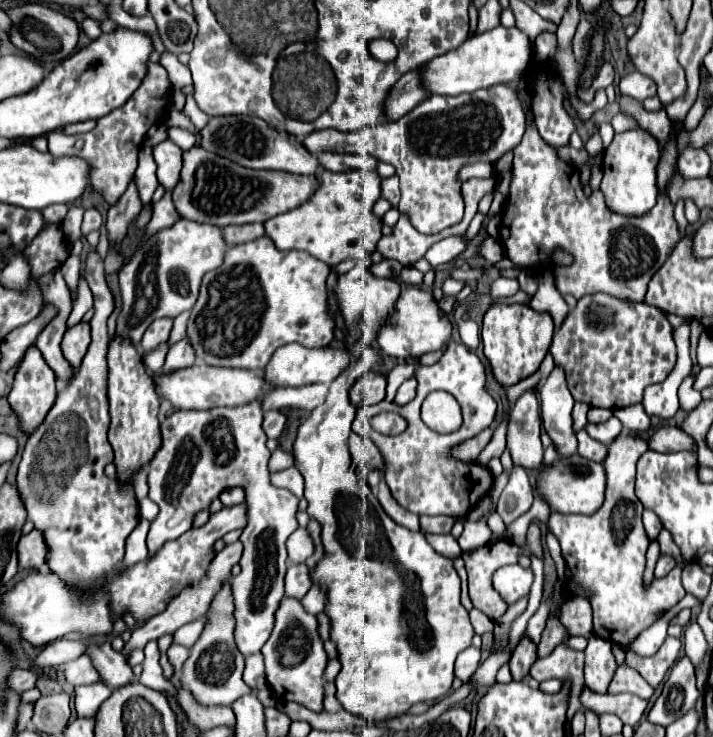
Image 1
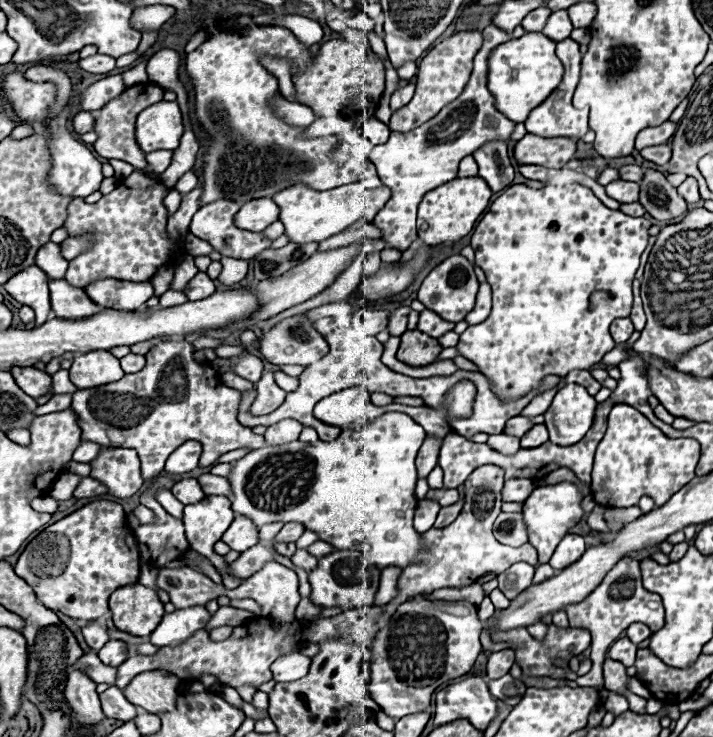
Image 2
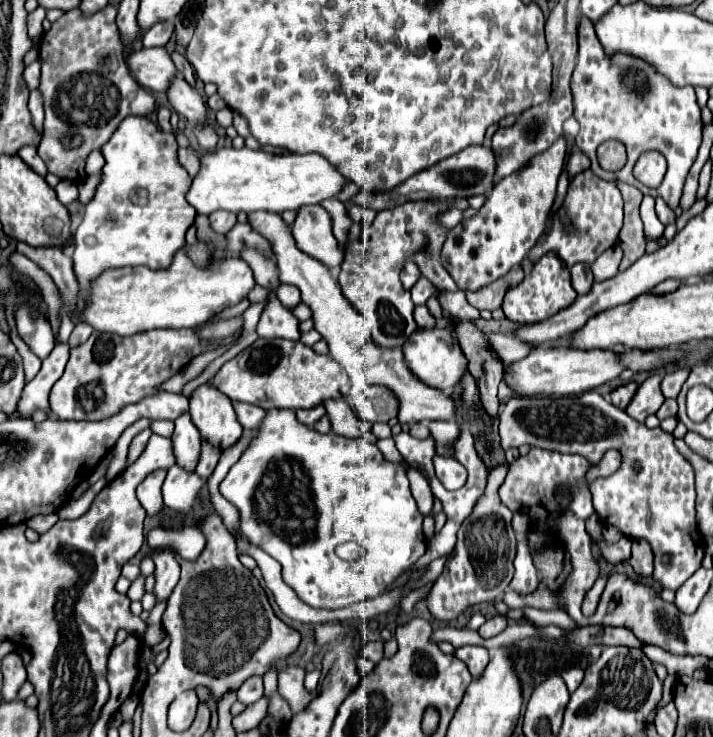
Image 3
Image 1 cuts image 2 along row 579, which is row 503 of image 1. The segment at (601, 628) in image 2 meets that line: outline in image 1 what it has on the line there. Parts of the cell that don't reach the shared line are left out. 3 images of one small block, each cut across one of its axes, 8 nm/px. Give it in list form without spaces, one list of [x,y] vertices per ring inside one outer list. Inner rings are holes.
[[[622,434],[608,448],[608,458],[604,468],[608,470],[608,494],[604,506],[592,516],[572,516],[552,512],[548,528],[556,534],[562,556],[570,570],[570,578],[564,584],[566,598],[584,596],[590,600],[594,610],[594,634],[608,642],[626,646],[626,664],[634,668],[652,688],[664,680],[666,672],[676,664],[678,652],[682,648],[680,640],[672,640],[670,648],[660,648],[660,656],[640,656],[630,646],[638,640],[640,632],[650,628],[664,612],[674,608],[686,594],[680,574],[682,568],[674,568],[668,576],[644,584],[646,568],[646,550],[650,546],[648,534],[642,524],[642,506],[634,494],[634,476],[636,462],[648,450],[648,444],[642,438],[632,438]]]

